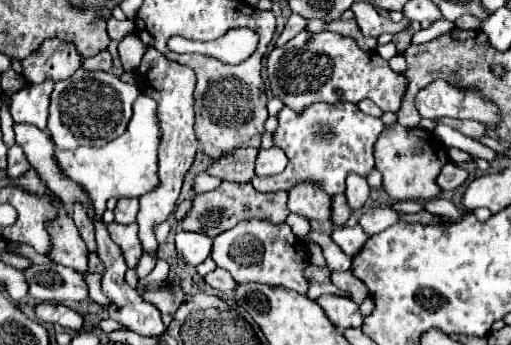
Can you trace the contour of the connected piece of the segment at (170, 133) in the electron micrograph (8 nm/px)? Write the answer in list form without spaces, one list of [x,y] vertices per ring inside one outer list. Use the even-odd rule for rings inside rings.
[[[147,47],[147,53],[143,55],[143,61],[139,65],[139,69],[135,69],[135,77],[137,77],[137,85],[141,87],[141,93],[153,97],[159,107],[157,107],[157,117],[159,117],[159,125],[161,125],[161,147],[159,147],[159,183],[153,191],[149,191],[147,195],[141,195],[139,197],[139,203],[141,203],[141,209],[139,209],[139,215],[137,215],[137,225],[139,225],[139,241],[143,245],[143,251],[149,253],[149,255],[157,255],[157,239],[155,239],[155,225],[157,223],[163,223],[175,209],[175,203],[177,203],[177,197],[179,197],[179,191],[181,191],[181,183],[183,183],[183,177],[185,173],[189,171],[191,163],[193,163],[193,157],[197,153],[197,137],[195,137],[195,131],[193,131],[193,123],[195,123],[195,111],[193,111],[193,89],[195,89],[195,71],[189,69],[187,65],[181,65],[177,61],[171,61],[167,59],[161,51],[153,49],[153,47]]]

